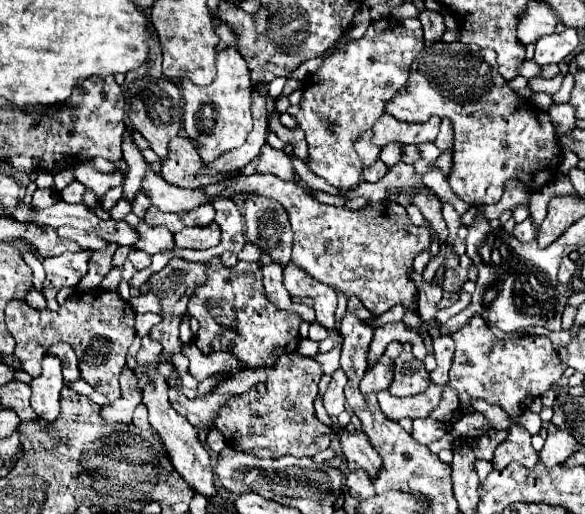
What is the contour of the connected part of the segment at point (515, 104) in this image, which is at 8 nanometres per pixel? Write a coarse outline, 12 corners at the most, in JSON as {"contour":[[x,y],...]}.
{"contour":[[425,46],[385,112],[453,120],[447,182],[469,206],[541,188],[561,148],[495,52]]}

